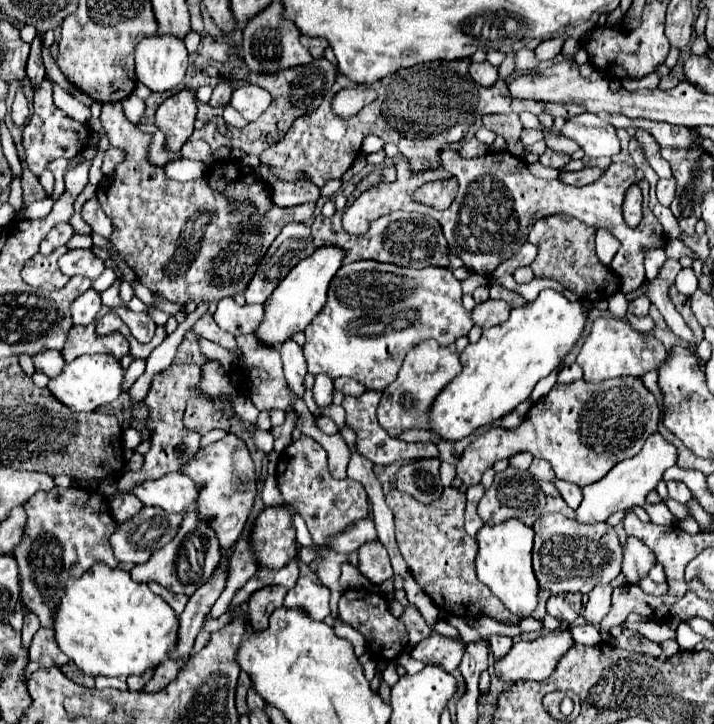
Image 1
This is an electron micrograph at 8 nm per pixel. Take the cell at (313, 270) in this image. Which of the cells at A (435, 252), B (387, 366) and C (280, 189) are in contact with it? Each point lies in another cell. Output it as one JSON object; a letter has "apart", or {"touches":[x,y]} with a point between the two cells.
{"A":{"touches":[334,248]},"B":{"touches":[326,299]},"C":"apart"}

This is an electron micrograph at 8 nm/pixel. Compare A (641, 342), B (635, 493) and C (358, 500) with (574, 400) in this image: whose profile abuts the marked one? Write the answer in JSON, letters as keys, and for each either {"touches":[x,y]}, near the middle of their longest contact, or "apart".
{"A":{"touches":[610,377]},"B":{"touches":[620,461]},"C":"apart"}

